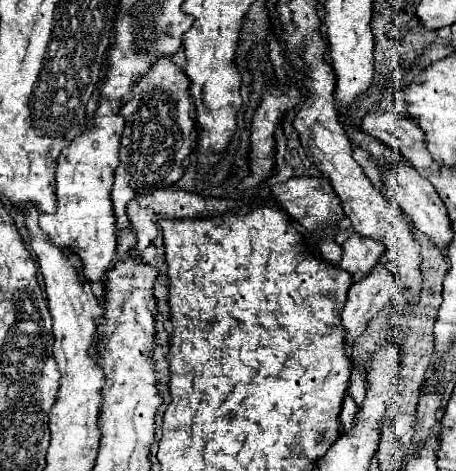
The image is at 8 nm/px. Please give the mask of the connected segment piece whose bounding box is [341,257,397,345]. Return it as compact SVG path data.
M385 257L379 259L375 269L369 271L369 275L357 283L351 285L347 303L341 313L341 323L347 329L347 341L353 345L355 337L359 337L367 323L375 313L379 313L395 295L397 281L391 271L385 267Z

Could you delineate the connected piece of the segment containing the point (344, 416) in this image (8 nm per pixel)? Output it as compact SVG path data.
M347 393L341 407L341 425L344 431L349 431L353 427L353 419L355 419L355 413L357 412L357 406L353 398Z

